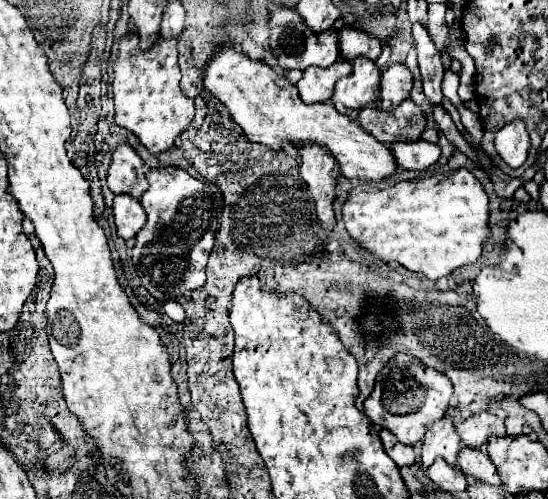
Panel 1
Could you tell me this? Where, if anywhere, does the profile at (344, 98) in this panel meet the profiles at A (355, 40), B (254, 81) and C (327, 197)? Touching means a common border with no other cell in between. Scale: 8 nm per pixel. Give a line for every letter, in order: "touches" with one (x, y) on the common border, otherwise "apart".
A: touches (366, 57)
B: touches (343, 113)
C: apart

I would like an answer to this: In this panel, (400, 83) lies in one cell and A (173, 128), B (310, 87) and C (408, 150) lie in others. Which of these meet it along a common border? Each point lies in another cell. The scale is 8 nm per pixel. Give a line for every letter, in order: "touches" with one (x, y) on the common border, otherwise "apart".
A: apart
B: apart
C: apart

